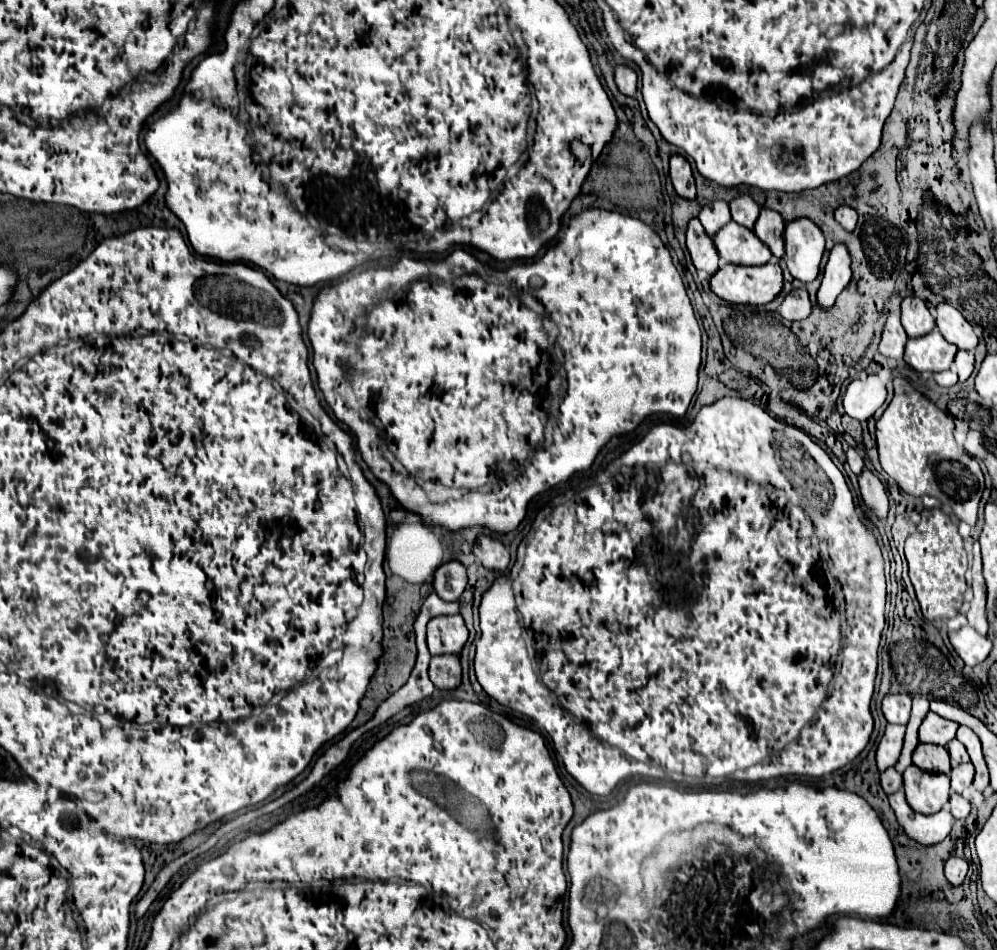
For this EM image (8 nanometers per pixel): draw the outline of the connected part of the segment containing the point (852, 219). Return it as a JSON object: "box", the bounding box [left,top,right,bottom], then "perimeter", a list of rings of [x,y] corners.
{"box":[834,206,858,232],"perimeter":[[[840,206],[840,208],[836,208],[834,218],[836,218],[836,222],[838,222],[844,230],[852,232],[852,230],[854,230],[854,226],[856,226],[858,214],[856,214],[856,210],[854,210],[854,208],[850,208],[850,206]]]}

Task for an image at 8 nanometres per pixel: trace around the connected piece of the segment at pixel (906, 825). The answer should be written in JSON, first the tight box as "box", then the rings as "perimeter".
{"box":[888,790,954,846],"perimeter":[[[898,790],[898,792],[890,794],[888,798],[890,798],[890,806],[898,818],[898,824],[916,842],[920,842],[924,846],[932,846],[932,844],[942,842],[950,834],[954,818],[948,808],[942,808],[940,812],[936,812],[932,816],[924,816],[924,814],[914,812],[908,806],[904,790]]]}

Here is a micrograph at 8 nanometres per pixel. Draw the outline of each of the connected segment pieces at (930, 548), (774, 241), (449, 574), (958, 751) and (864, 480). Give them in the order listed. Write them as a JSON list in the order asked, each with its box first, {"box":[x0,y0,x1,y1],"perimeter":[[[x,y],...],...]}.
[{"box":[904,508,968,620],"perimeter":[[[940,508],[922,510],[922,520],[916,526],[916,532],[906,538],[904,554],[910,568],[908,574],[914,584],[916,598],[920,602],[924,618],[926,620],[954,618],[962,606],[962,596],[966,592],[964,574],[968,570],[964,542],[962,536],[958,534],[956,522]]]},{"box":[754,208,784,258],"perimeter":[[[762,208],[760,216],[754,224],[756,236],[770,248],[770,252],[776,258],[782,258],[784,254],[784,218],[778,216],[778,212],[772,212],[770,208]]]},{"box":[434,560,468,600],"perimeter":[[[450,560],[442,564],[434,574],[434,592],[442,600],[458,600],[468,584],[466,568],[458,560]]]},{"box":[948,740,970,764],"perimeter":[[[952,740],[948,746],[948,752],[950,752],[950,758],[952,758],[952,764],[962,764],[962,762],[970,762],[970,756],[968,756],[968,750],[964,748],[964,744],[960,744],[958,740]]]},{"box":[858,468,888,520],"perimeter":[[[864,468],[860,472],[860,476],[858,476],[858,484],[860,484],[860,494],[862,494],[864,504],[880,520],[886,520],[886,514],[888,514],[888,494],[886,494],[886,488],[880,482],[880,478],[870,468]]]}]

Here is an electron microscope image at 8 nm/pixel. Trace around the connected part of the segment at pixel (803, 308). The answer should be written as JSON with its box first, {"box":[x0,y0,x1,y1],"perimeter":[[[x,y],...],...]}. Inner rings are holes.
{"box":[780,288,812,320],"perimeter":[[[796,288],[796,290],[788,292],[780,306],[780,314],[786,320],[804,320],[804,318],[808,318],[810,310],[812,310],[812,304],[810,304],[806,288]]]}

